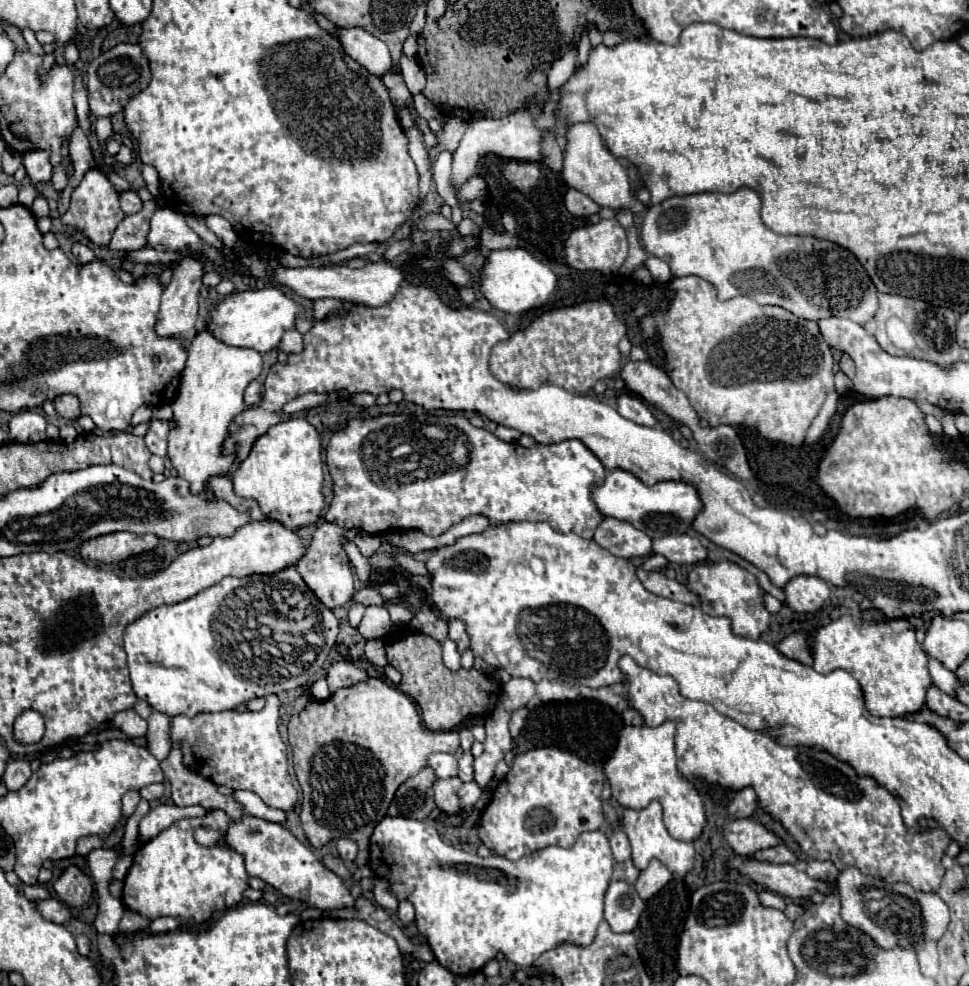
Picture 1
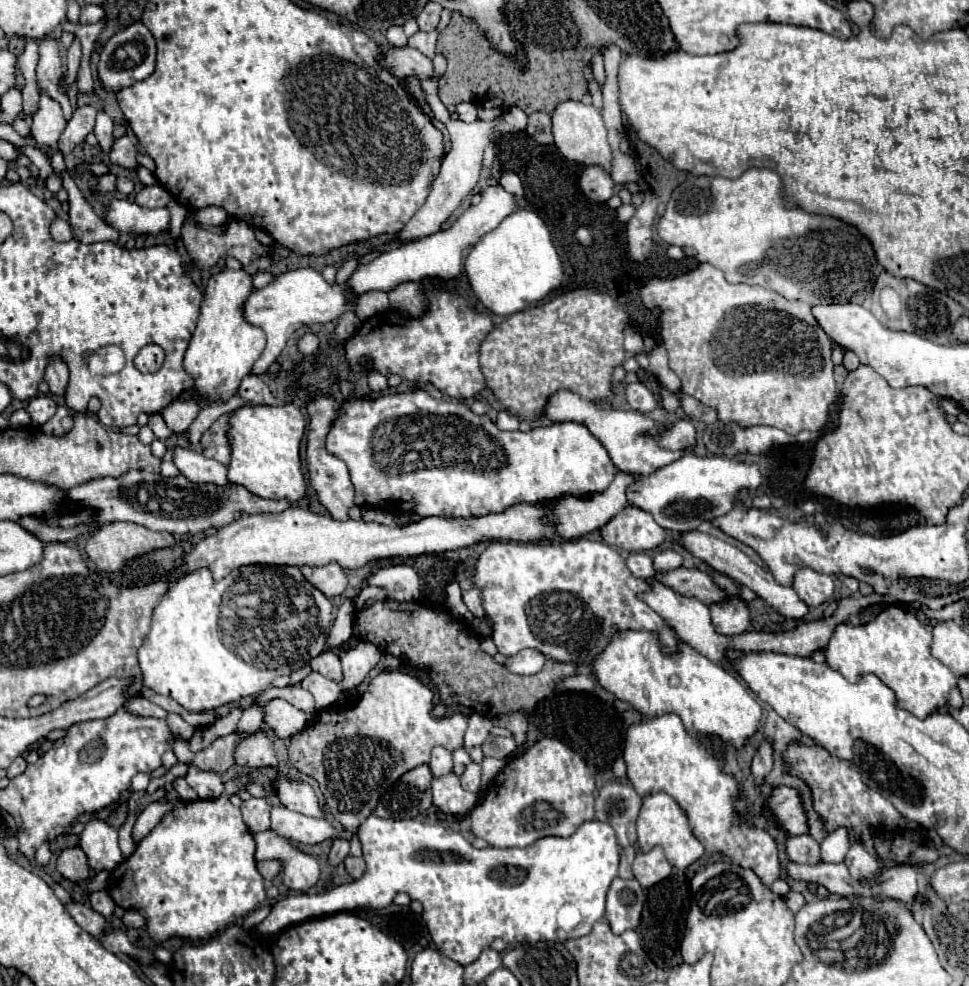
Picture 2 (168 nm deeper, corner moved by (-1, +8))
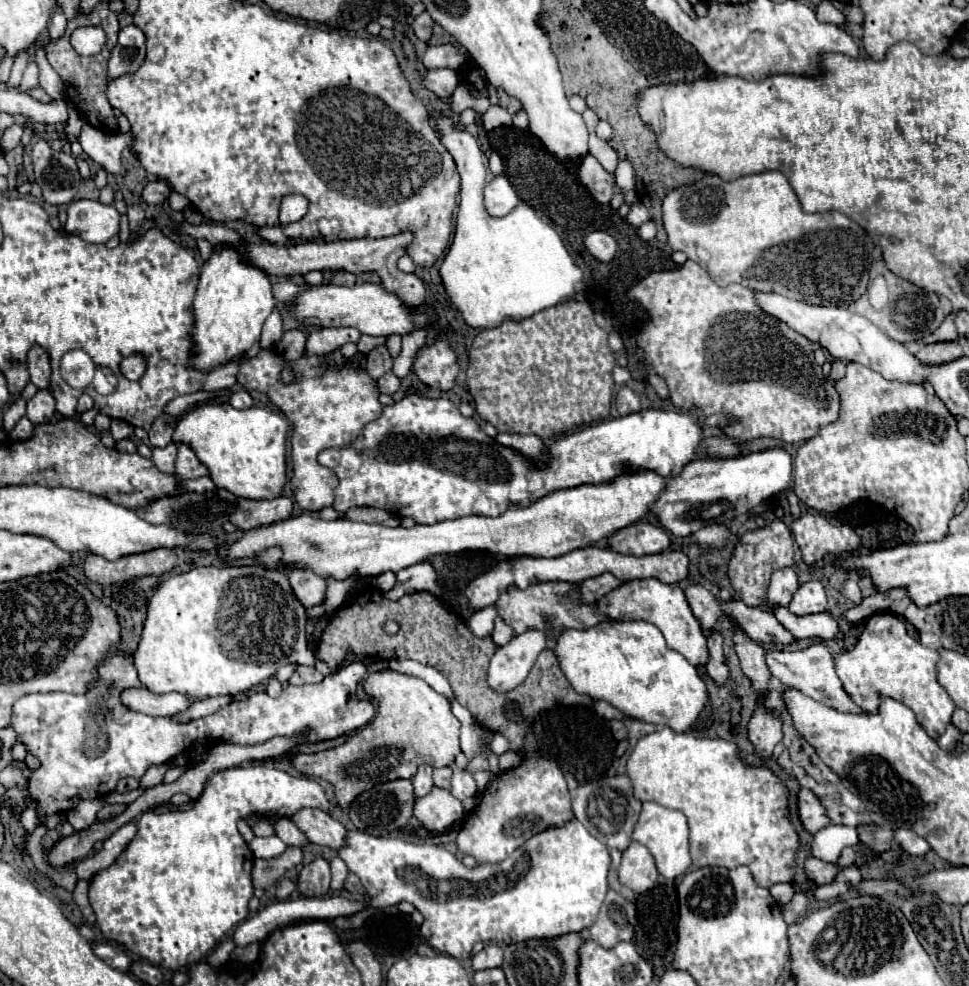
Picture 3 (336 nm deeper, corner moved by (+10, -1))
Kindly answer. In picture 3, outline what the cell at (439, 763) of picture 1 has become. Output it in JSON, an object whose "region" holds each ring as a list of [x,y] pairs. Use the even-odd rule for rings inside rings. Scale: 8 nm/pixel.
{"region":[[[421,765],[417,775],[411,779],[415,787],[415,797],[423,797],[433,789],[433,767],[431,765]]]}

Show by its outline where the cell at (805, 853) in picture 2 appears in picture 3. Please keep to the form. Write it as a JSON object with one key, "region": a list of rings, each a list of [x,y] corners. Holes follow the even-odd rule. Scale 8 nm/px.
{"region":[[[807,857],[807,859],[805,859],[805,863],[803,863],[803,871],[805,871],[807,879],[813,881],[813,883],[817,883],[817,885],[831,883],[831,881],[835,879],[835,875],[839,873],[837,865],[819,861],[819,859],[815,859],[815,857]]]}

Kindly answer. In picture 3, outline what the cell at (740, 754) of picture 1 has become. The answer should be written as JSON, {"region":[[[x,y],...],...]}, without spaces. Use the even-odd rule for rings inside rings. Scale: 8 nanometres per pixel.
{"region":[[[605,621],[587,631],[567,629],[555,643],[555,655],[577,693],[603,699],[629,719],[667,723],[673,731],[687,731],[709,701],[707,683],[697,669],[669,649],[663,633],[645,621]]]}

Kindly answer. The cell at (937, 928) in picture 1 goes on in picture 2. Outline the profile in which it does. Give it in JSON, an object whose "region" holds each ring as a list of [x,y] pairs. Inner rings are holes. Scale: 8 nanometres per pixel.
{"region":[[[856,842],[848,850],[844,864],[848,866],[852,878],[856,878],[856,880],[862,880],[862,878],[868,878],[868,876],[874,876],[876,872],[880,872],[880,862],[860,842]]]}

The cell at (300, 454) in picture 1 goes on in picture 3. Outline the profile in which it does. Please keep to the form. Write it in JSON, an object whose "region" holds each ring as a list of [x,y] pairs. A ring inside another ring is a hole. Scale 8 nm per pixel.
{"region":[[[205,403],[177,421],[175,443],[189,443],[207,465],[217,489],[227,489],[245,499],[277,499],[285,485],[285,441],[289,423],[267,407],[233,409],[227,403]]]}

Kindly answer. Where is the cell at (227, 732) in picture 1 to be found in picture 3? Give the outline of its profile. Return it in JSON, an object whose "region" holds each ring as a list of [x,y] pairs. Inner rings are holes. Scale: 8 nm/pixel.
{"region":[[[321,809],[297,811],[295,815],[289,817],[289,821],[293,821],[295,827],[299,831],[303,831],[311,843],[325,845],[329,849],[339,849],[343,845],[345,833],[347,833],[347,829],[339,821],[331,819]]]}

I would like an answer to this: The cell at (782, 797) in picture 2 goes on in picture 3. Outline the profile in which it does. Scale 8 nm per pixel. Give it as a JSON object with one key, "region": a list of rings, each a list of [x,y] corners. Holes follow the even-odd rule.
{"region":[[[799,789],[799,793],[797,793],[797,809],[799,809],[799,819],[801,819],[801,825],[803,825],[805,831],[817,833],[819,829],[829,825],[825,809],[821,807],[821,803],[817,801],[817,797],[811,791]]]}

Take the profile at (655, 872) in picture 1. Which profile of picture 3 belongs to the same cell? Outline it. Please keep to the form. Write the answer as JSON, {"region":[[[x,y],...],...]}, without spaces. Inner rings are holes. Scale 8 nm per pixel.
{"region":[[[633,841],[627,851],[623,851],[623,861],[619,867],[619,881],[633,889],[635,893],[649,891],[657,881],[655,859],[649,849],[637,841]]]}

